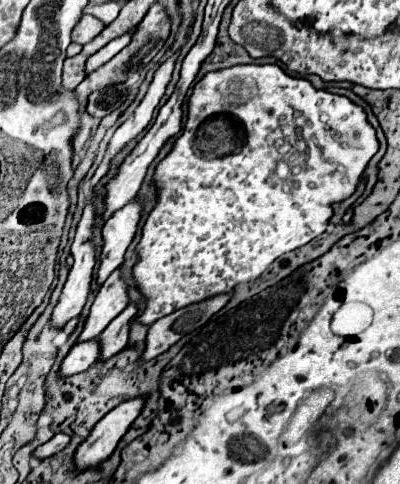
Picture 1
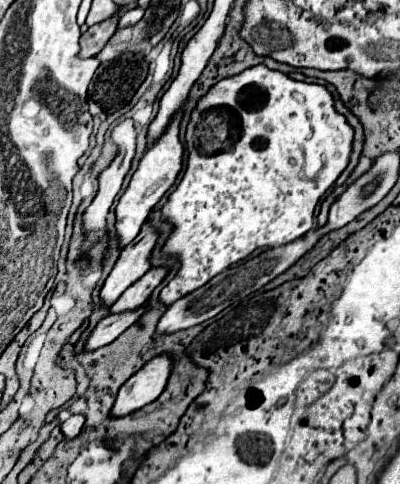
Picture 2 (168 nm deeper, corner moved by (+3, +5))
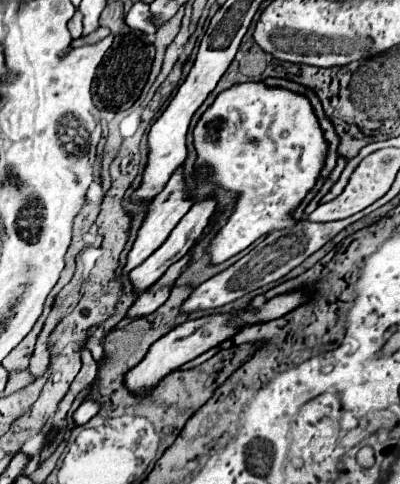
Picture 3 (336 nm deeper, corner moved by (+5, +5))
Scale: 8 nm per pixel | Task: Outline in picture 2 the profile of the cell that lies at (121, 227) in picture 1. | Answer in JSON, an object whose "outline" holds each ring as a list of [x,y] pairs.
{"outline":[[[180,107],[174,113],[166,131],[146,149],[146,153],[138,165],[138,171],[132,175],[128,189],[124,191],[124,195],[120,197],[120,201],[116,205],[116,231],[118,231],[120,247],[126,247],[138,235],[142,223],[148,219],[148,213],[162,199],[162,195],[172,187],[172,183],[176,181],[176,175],[182,169],[182,155],[184,155],[184,147],[180,143],[182,115],[184,115],[184,107]]]}

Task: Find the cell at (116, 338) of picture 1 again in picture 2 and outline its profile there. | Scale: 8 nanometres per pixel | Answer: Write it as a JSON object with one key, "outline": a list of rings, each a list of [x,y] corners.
{"outline":[[[152,267],[150,271],[146,271],[134,285],[130,285],[120,297],[118,301],[110,307],[110,313],[118,313],[118,311],[134,311],[138,307],[142,307],[142,303],[152,295],[152,291],[162,283],[162,279],[168,275],[168,267]]]}

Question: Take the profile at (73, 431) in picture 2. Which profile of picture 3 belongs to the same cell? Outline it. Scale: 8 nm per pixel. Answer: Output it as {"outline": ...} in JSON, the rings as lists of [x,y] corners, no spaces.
{"outline":[[[84,401],[76,411],[74,411],[74,415],[72,415],[72,419],[74,419],[74,423],[76,425],[84,425],[84,423],[88,423],[96,413],[98,413],[98,403],[96,401]]]}

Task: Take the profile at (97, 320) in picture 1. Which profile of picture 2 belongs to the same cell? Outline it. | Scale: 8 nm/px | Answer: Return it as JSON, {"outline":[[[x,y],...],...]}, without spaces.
{"outline":[[[144,223],[136,239],[132,239],[120,253],[120,259],[116,261],[112,273],[108,275],[100,297],[106,307],[110,307],[134,281],[138,281],[148,269],[150,269],[150,257],[152,249],[158,241],[158,231]]]}

